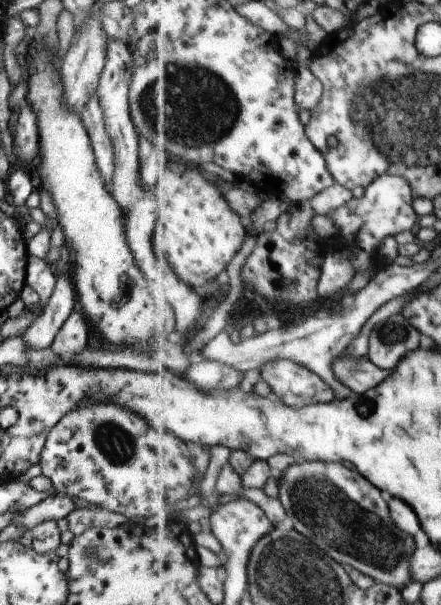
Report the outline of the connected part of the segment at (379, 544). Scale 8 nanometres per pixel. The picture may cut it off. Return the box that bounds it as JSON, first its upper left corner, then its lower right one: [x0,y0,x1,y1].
[279,461,418,589]

